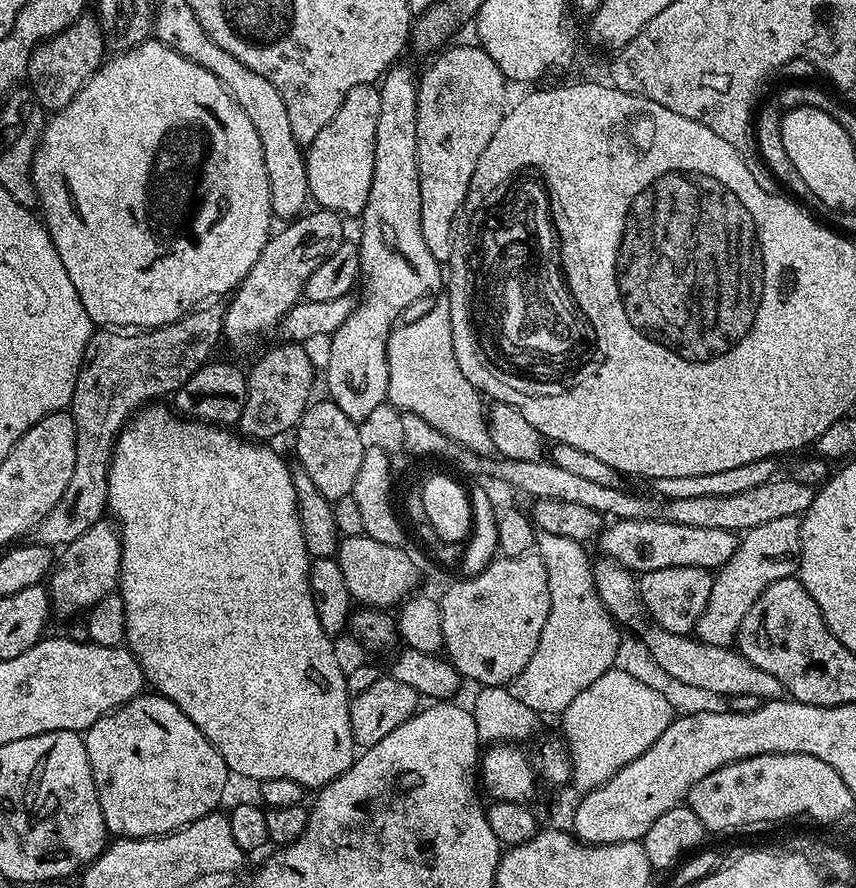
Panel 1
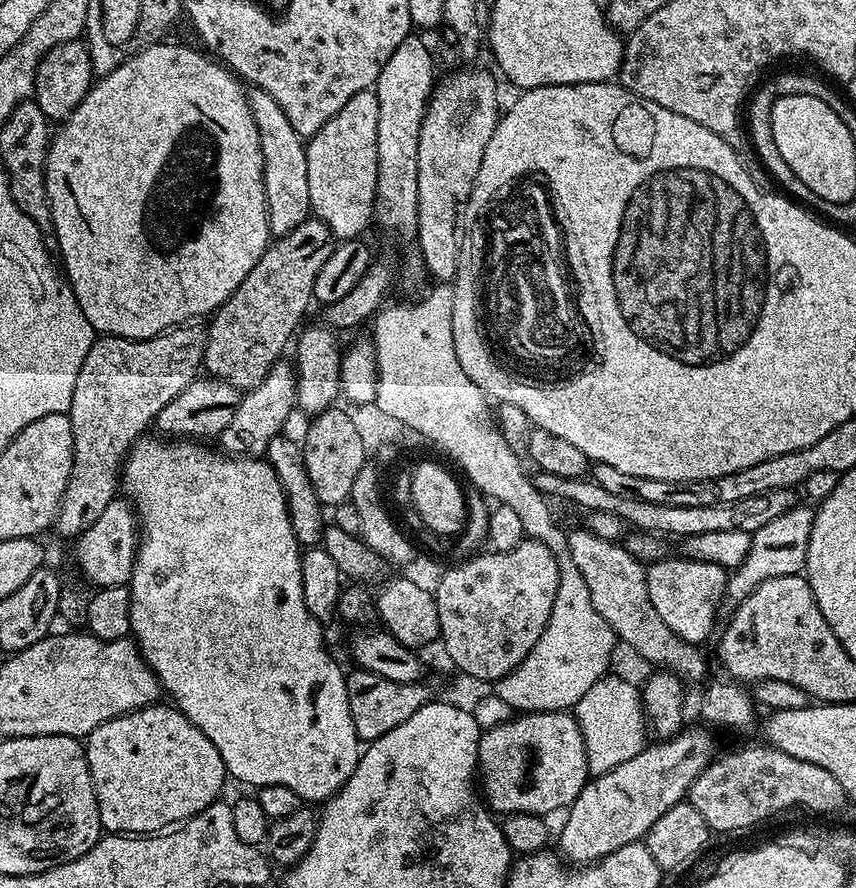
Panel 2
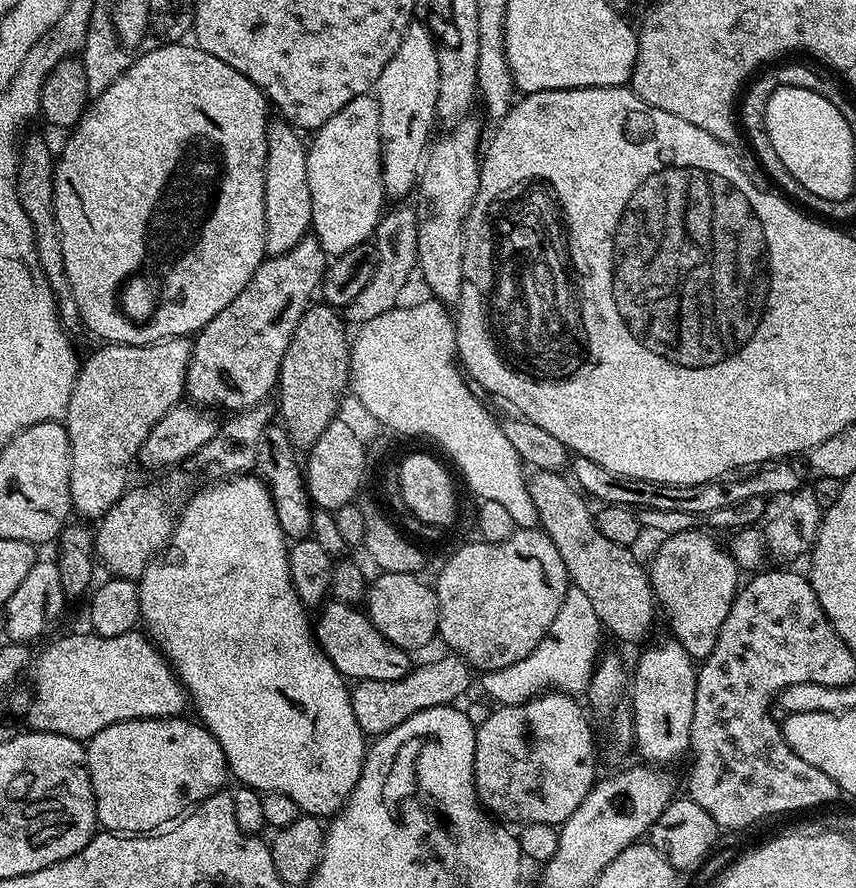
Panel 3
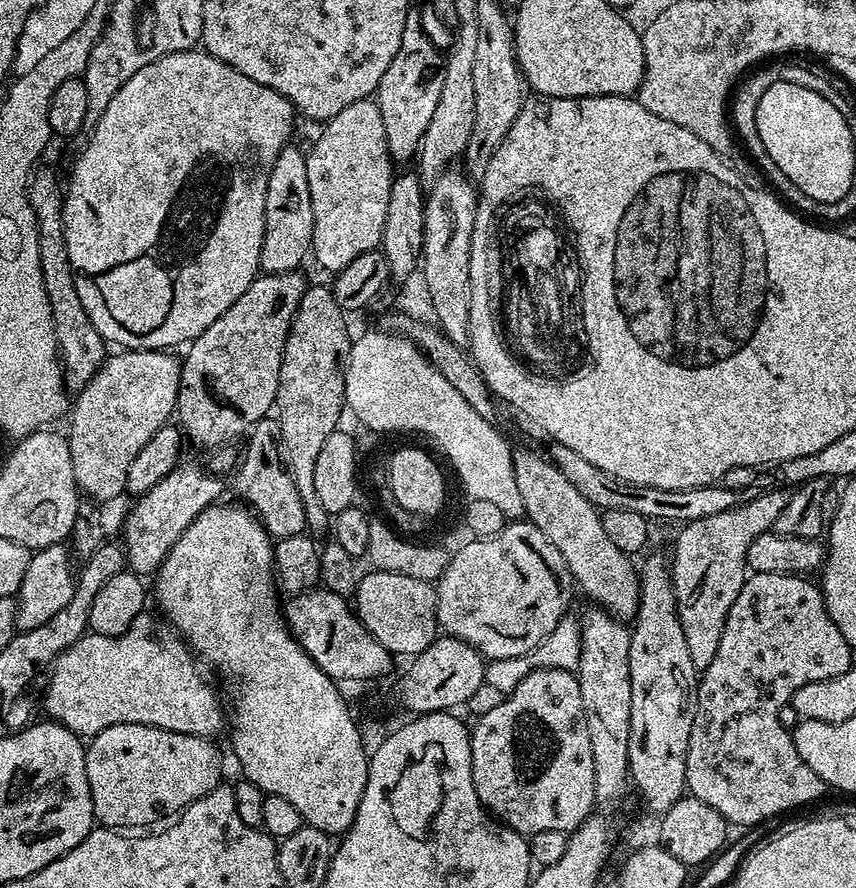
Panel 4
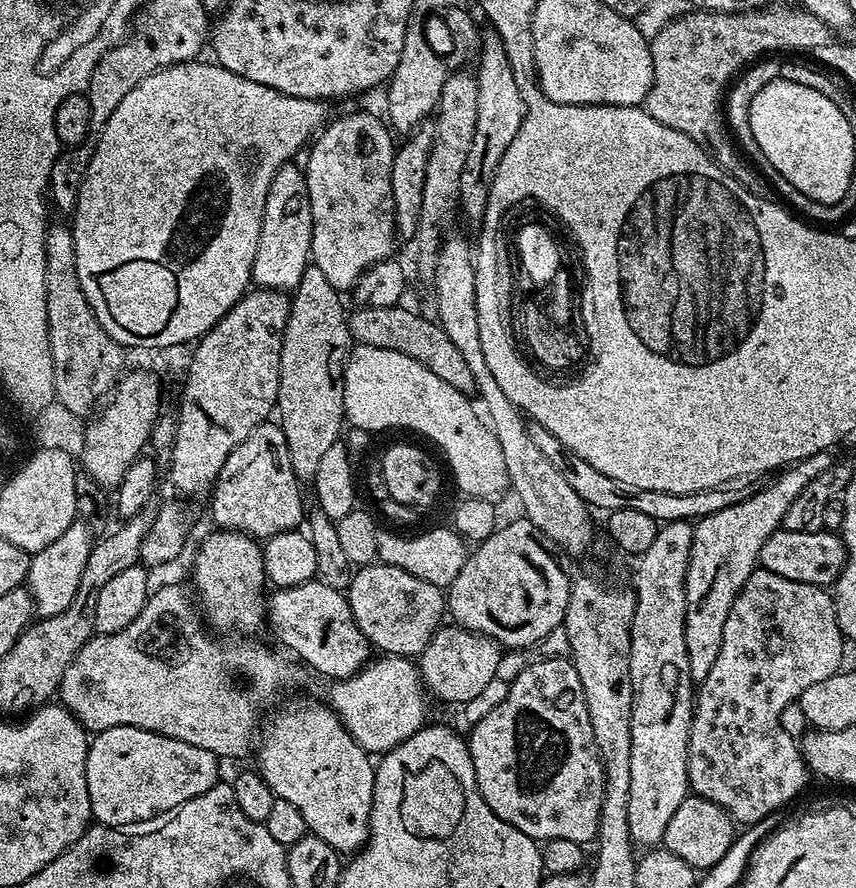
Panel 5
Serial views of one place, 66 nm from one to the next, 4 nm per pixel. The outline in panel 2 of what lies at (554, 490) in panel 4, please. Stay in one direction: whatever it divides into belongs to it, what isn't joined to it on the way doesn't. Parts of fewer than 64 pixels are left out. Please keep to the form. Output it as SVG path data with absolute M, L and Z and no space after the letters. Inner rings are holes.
M587 530L579 531L567 533L568 551L566 554L572 559L574 566L578 566L578 570L581 571L582 578L586 581L586 587L590 589L590 599L594 602L594 610L598 610L598 614L602 614L602 618L606 618L606 626L610 626L610 630L614 630L617 641L623 647L625 644L626 647L633 648L642 659L656 664L652 666L657 669L675 672L685 682L702 679L708 672L708 660L704 657L703 652L705 649L699 644L691 644L678 638L678 634L674 634L674 630L670 630L670 626L666 626L666 622L662 622L662 618L658 618L658 610L654 610L654 606L650 602L650 594L646 590L645 565L633 558L623 543L598 538L598 534L590 534Z

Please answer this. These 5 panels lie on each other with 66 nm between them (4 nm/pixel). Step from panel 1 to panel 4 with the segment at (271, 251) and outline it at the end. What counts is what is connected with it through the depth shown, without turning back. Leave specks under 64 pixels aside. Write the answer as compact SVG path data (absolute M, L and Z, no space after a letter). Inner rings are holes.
M303 271L266 272L256 277L256 280L218 318L211 326L206 326L198 338L187 345L188 353L182 356L180 365L180 389L176 399L175 419L188 436L203 450L211 450L221 446L231 445L245 435L260 420L265 419L273 411L278 394L278 378L282 366L282 354L286 346L286 338L290 330L290 322L298 310L298 302L302 302L302 294L306 287Z

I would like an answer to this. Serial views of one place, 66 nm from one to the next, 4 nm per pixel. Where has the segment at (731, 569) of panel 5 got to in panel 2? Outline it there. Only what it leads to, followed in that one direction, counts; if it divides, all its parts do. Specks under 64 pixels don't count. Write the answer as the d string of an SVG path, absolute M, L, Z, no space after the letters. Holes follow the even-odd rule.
M668 554L663 560L647 565L646 590L650 594L650 602L653 604L654 610L658 610L658 618L662 618L662 622L666 622L666 626L670 626L670 630L674 630L674 634L678 634L678 638L691 644L703 645L704 639L711 634L712 627L716 624L716 611L719 610L720 603L725 603L728 578L729 573L725 568L714 562L698 562L683 554L677 554L677 556Z

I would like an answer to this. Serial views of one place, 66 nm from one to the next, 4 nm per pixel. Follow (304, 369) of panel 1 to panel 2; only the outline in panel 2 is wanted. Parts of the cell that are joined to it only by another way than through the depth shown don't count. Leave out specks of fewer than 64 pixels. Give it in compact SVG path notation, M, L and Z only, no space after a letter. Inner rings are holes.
M281 358L254 386L251 390L240 397L240 405L234 410L234 418L226 430L218 438L221 449L229 456L254 456L263 457L267 453L270 442L285 431L284 428L291 418L292 412L297 411L296 407L296 370L287 359Z

